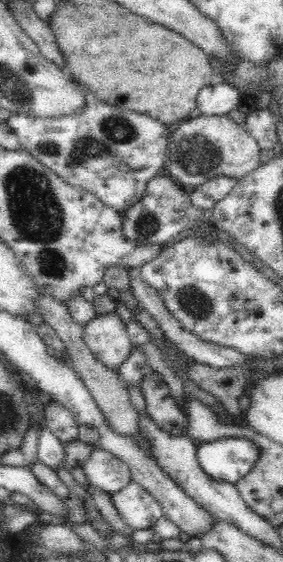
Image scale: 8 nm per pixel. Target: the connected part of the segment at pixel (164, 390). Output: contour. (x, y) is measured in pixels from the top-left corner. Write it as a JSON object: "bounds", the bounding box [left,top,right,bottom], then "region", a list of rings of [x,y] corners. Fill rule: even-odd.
{"bounds":[141,370,187,435],"region":[[[152,370],[142,377],[141,392],[146,400],[147,415],[155,424],[170,435],[185,434],[187,424],[184,414],[176,401],[170,396],[168,384],[162,375]]]}

